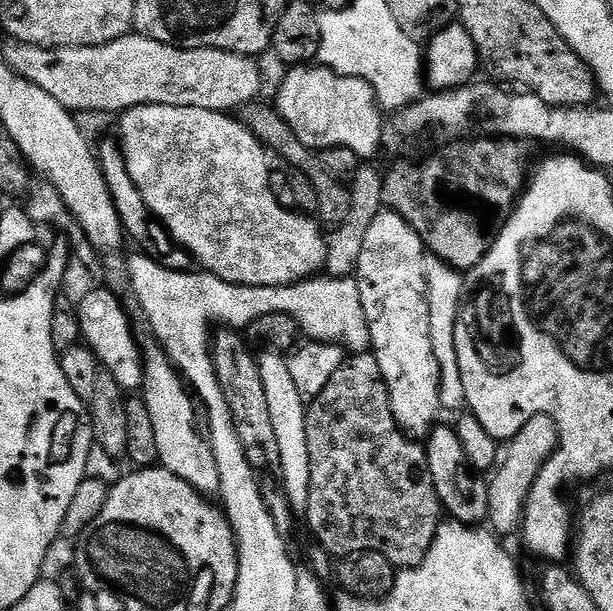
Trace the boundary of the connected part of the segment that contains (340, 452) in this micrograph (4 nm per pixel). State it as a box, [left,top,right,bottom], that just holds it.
[306,351,442,569]

